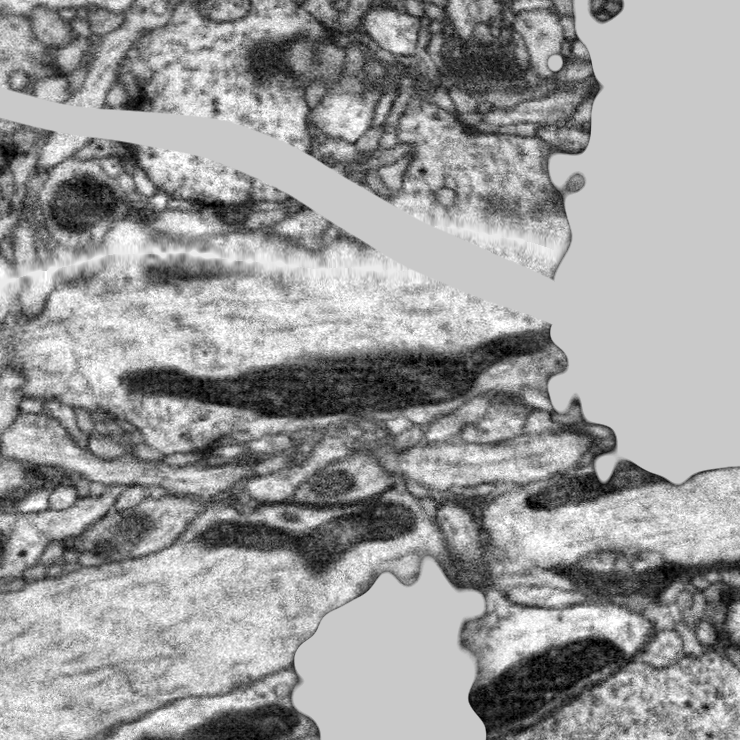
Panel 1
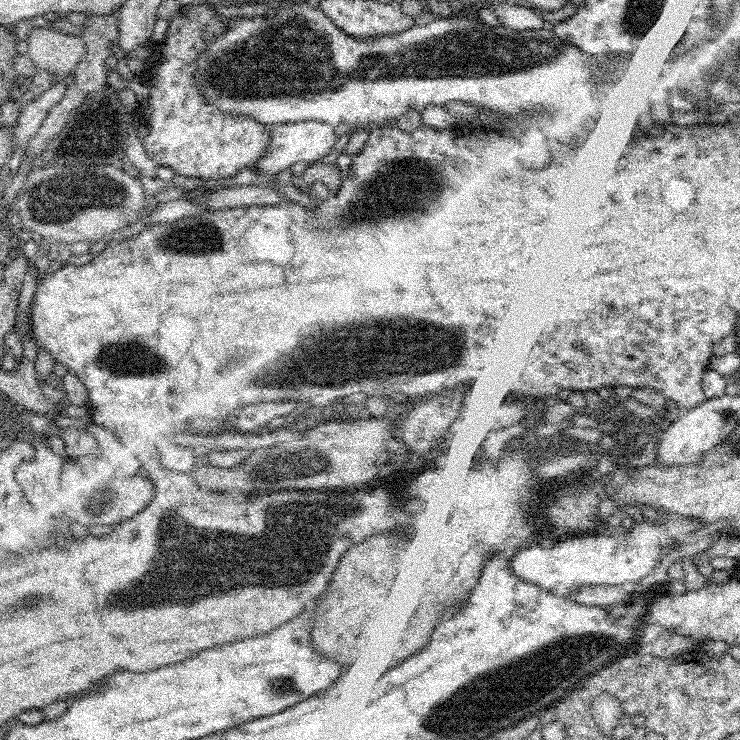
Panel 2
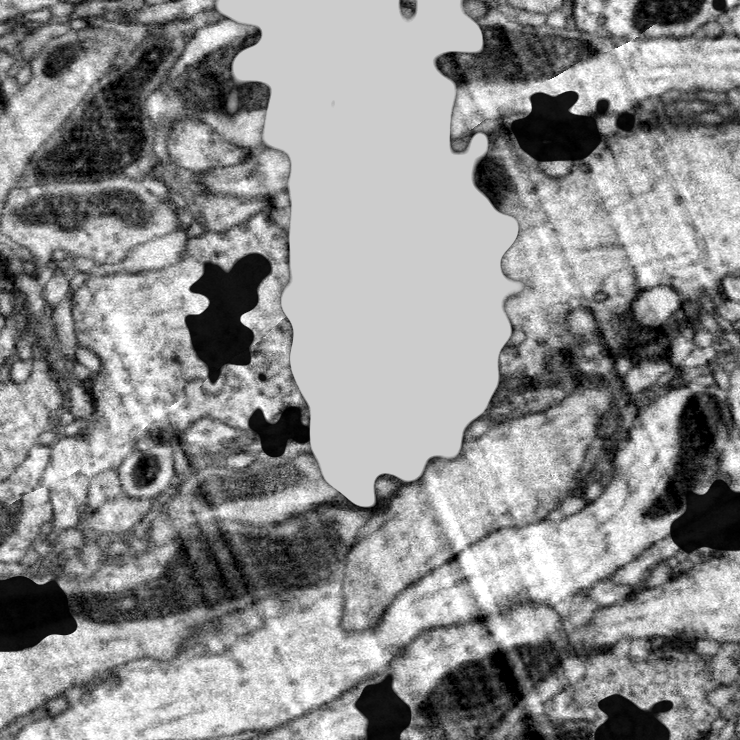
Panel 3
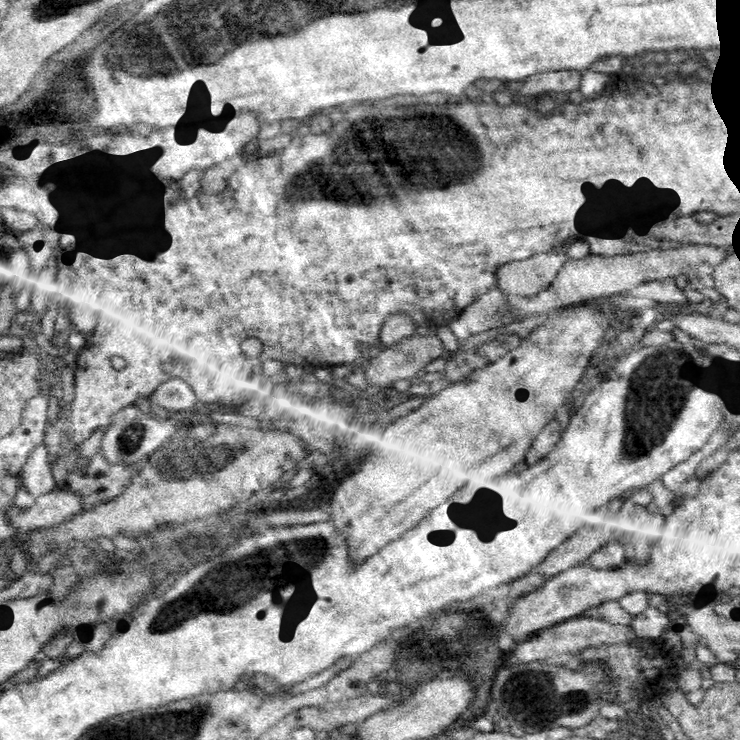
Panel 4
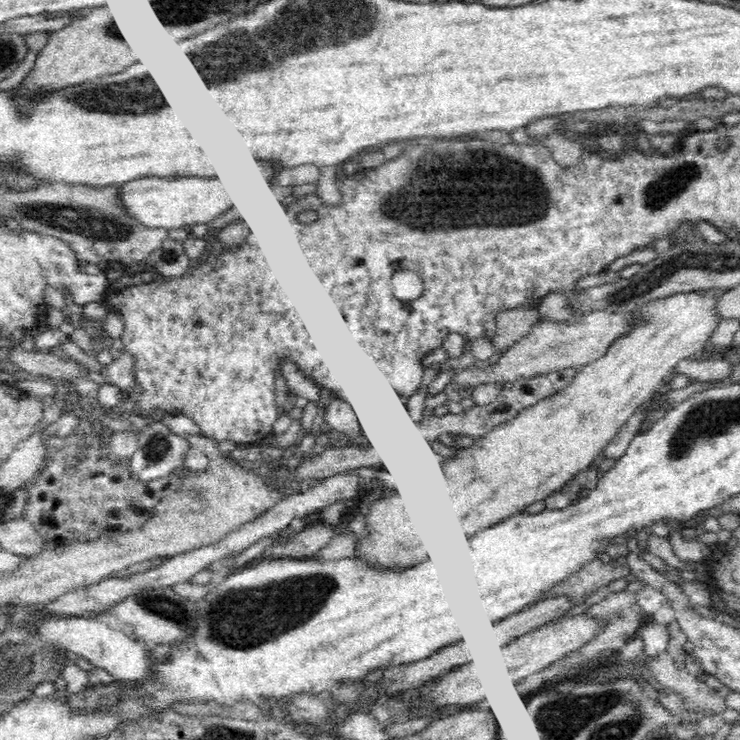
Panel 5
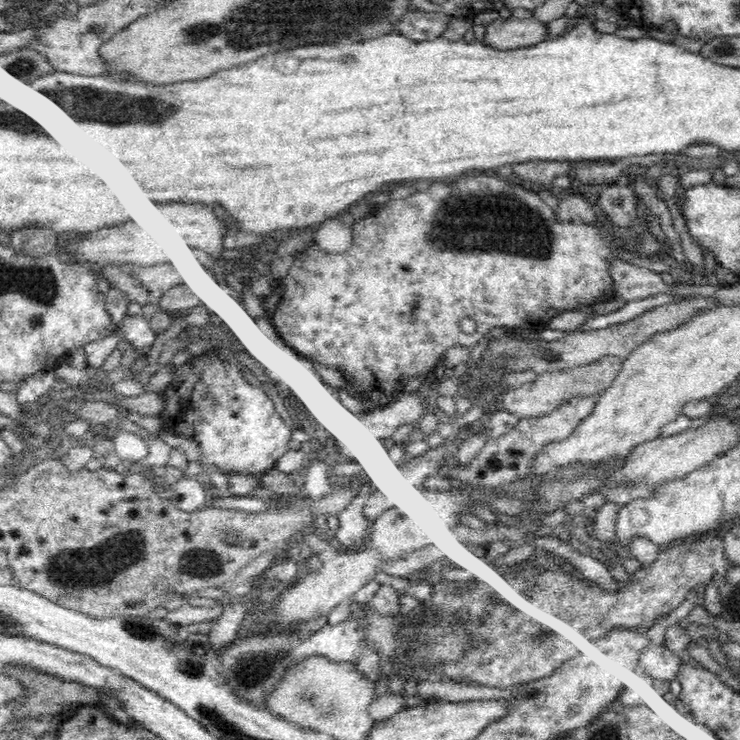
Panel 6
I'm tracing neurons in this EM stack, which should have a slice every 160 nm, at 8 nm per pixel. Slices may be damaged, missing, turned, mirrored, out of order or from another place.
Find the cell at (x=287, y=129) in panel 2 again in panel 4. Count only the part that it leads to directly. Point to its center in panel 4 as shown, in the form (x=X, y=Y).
(x=171, y=152)

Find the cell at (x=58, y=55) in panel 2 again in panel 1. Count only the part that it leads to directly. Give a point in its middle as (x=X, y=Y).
(x=45, y=24)

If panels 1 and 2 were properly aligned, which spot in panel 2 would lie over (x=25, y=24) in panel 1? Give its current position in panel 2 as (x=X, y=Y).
(x=11, y=36)

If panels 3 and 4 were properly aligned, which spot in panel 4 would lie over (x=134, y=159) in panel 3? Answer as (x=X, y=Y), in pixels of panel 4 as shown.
(x=99, y=122)

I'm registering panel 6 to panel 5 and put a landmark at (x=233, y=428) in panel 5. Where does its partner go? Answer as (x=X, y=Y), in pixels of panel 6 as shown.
(x=238, y=473)

